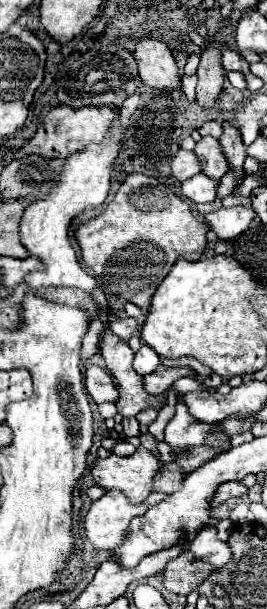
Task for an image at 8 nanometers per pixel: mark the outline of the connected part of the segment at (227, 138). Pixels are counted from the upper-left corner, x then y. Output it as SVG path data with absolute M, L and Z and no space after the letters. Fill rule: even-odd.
M223 123L223 135L219 139L221 143L221 151L229 163L229 171L233 171L239 179L243 175L243 161L247 155L243 155L245 151L245 145L243 141L239 139L239 131L235 125L231 123Z

